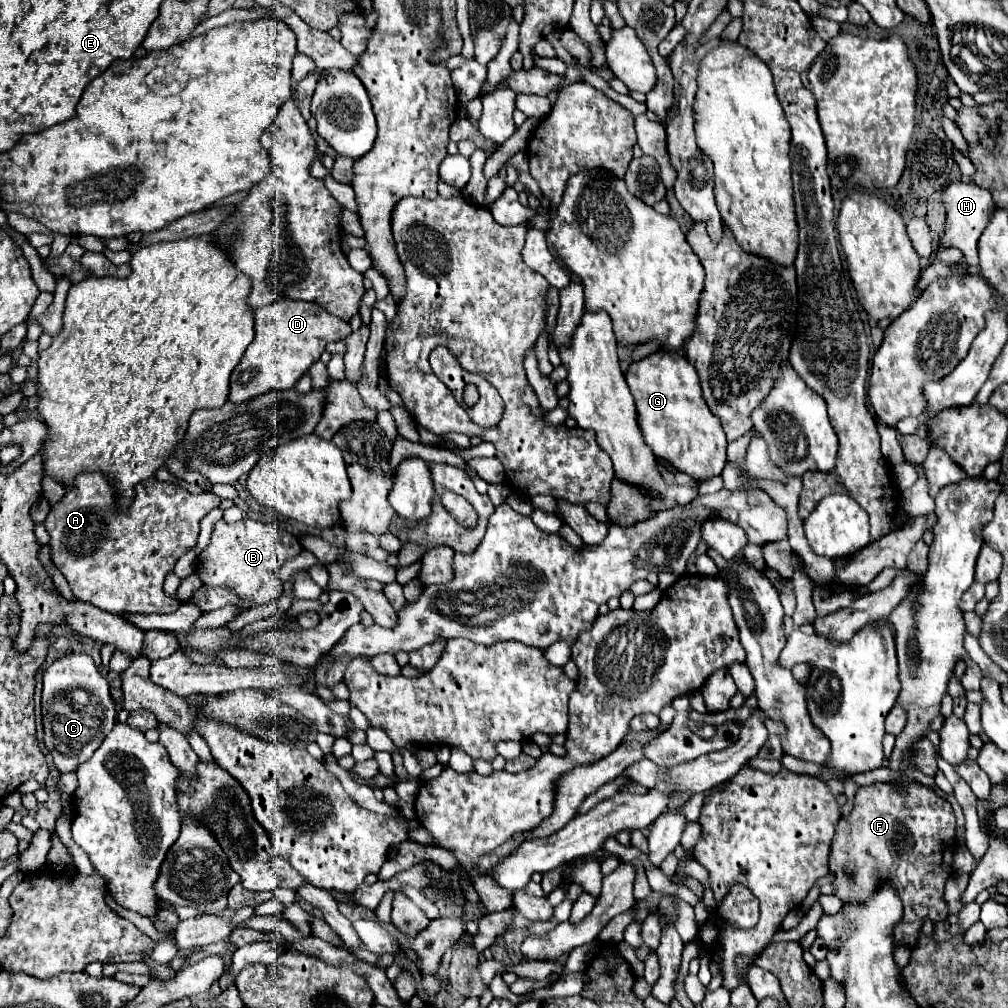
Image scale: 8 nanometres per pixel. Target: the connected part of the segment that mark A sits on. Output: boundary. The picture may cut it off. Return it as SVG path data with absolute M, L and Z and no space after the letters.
M82 472L70 484L62 484L66 494L60 502L50 506L44 526L50 534L50 552L56 568L66 576L74 596L82 602L90 602L106 612L138 612L138 614L170 614L180 602L170 598L162 584L166 572L170 572L176 560L196 544L200 532L200 520L216 506L220 496L214 492L192 494L176 482L158 482L156 478L136 484L136 496L132 504L120 510L116 488L102 472Z

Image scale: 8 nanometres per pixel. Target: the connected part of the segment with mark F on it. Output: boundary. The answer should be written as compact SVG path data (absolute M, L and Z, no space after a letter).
M886 782L860 786L854 796L852 814L836 828L830 850L830 872L836 874L836 896L850 904L866 902L876 890L878 878L894 882L904 902L904 920L896 926L894 936L896 942L914 946L926 916L940 922L948 914L942 892L952 874L956 818L946 798L940 798L932 788L918 782L914 784L914 792L906 794L906 806L902 802L904 798L890 784L886 786Z

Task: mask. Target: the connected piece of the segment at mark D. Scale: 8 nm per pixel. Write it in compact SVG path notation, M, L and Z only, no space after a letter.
M276 300L254 312L256 338L244 352L240 364L230 376L228 402L240 404L270 390L294 388L298 378L320 358L324 346L334 340L344 340L352 328L348 322L334 318L316 302Z

